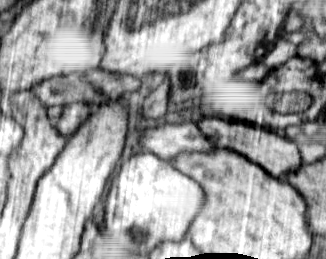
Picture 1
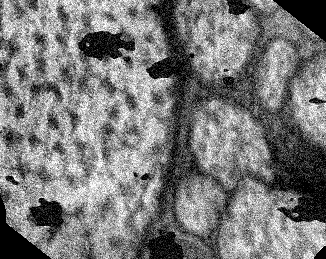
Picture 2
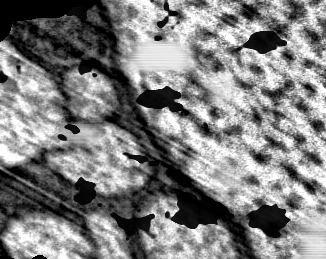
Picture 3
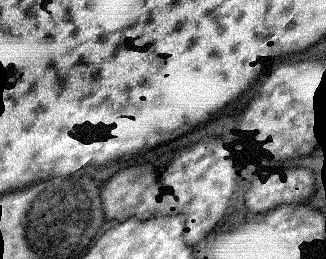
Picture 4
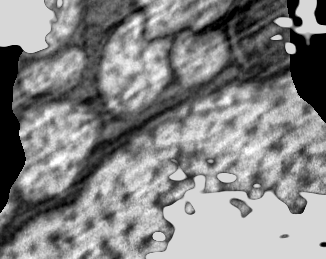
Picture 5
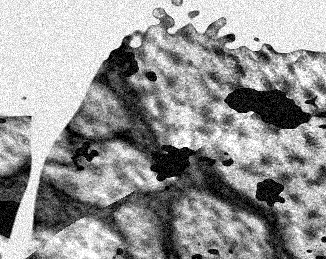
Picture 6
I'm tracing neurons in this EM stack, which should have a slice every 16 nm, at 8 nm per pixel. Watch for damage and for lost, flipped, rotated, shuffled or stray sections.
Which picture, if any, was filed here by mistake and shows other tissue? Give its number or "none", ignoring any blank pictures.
1

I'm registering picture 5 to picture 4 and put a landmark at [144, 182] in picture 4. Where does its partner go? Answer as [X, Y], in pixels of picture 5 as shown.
[188, 68]

